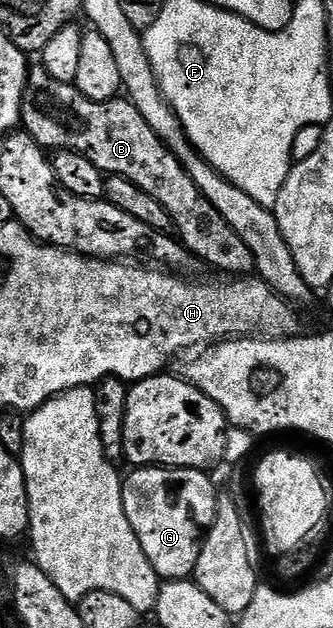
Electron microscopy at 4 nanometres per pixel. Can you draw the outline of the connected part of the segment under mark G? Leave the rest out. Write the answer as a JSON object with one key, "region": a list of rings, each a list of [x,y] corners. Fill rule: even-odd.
{"region":[[[140,466],[129,471],[122,483],[124,512],[132,532],[148,556],[148,564],[162,580],[186,580],[200,560],[202,540],[218,511],[219,491],[209,473],[200,470]]]}

